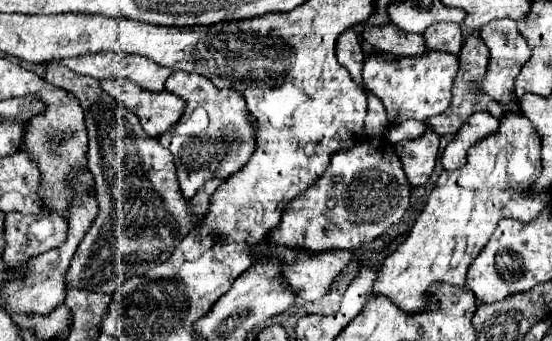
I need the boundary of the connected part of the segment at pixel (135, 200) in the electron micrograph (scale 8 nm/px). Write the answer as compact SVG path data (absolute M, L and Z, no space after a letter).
M61 62L47 64L45 80L77 96L85 110L89 132L87 168L93 174L95 198L99 202L99 214L81 240L65 278L67 284L77 288L113 296L113 290L117 290L121 282L139 274L145 266L165 262L177 244L191 230L201 226L203 216L193 214L189 200L183 198L169 150L165 150L155 138L149 138L137 116L119 106L111 94L105 94L99 80L75 74Z

